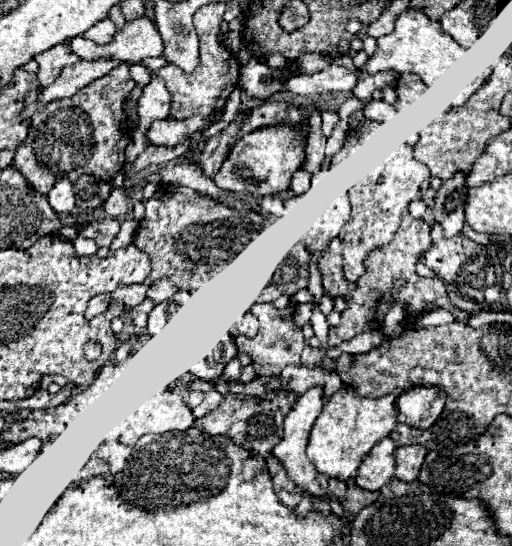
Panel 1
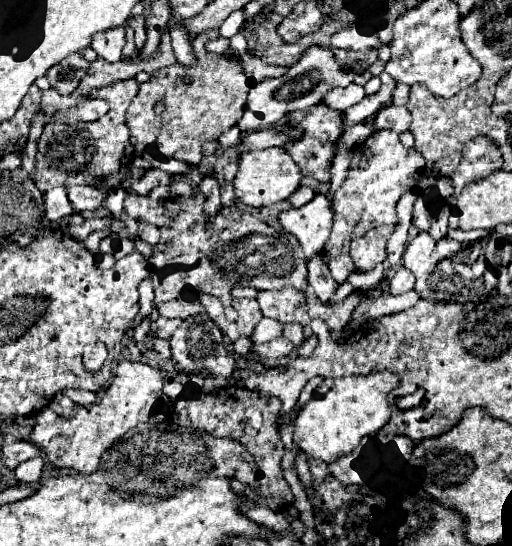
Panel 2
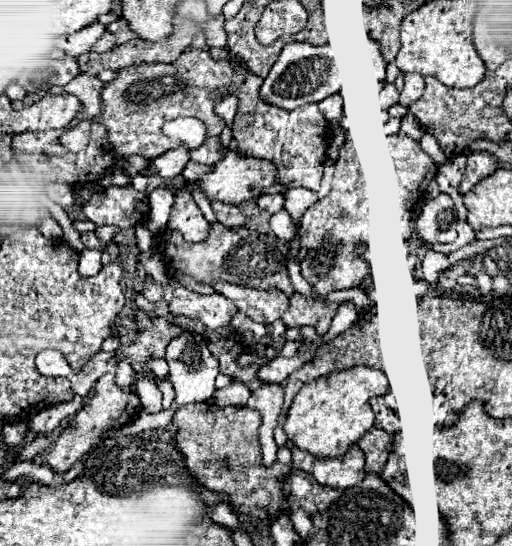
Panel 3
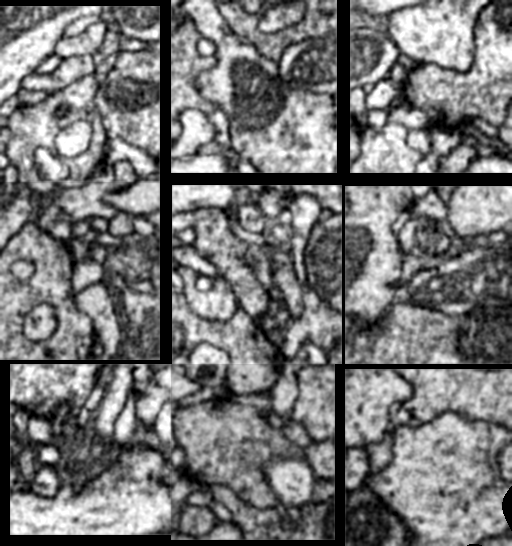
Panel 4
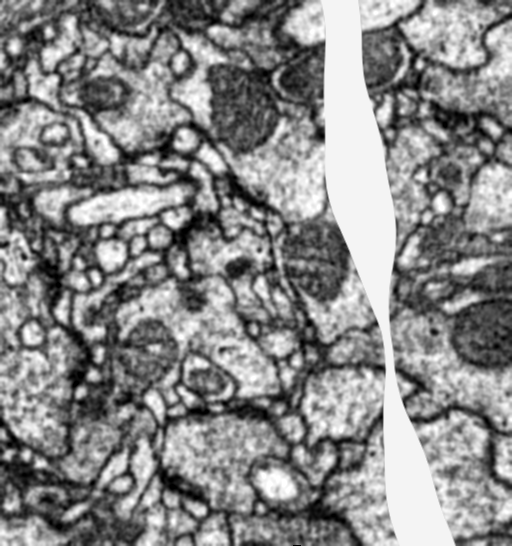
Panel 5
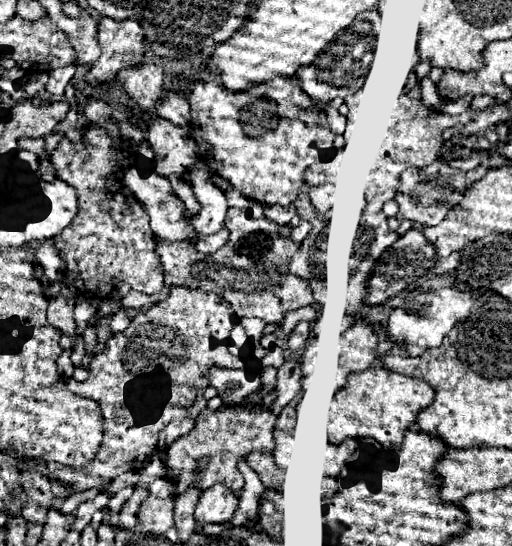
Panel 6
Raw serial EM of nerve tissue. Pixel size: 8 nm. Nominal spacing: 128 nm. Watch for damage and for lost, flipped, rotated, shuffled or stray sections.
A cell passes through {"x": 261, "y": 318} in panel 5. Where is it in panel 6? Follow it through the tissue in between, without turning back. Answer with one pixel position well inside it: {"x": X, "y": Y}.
{"x": 252, "y": 273}

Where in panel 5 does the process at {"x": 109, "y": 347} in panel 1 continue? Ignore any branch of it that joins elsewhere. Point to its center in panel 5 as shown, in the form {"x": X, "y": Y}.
{"x": 31, "y": 391}

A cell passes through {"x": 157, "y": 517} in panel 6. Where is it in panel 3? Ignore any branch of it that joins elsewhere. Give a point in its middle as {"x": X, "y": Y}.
{"x": 207, "y": 536}

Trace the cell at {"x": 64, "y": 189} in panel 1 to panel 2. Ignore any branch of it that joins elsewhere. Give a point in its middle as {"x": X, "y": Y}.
{"x": 57, "y": 205}

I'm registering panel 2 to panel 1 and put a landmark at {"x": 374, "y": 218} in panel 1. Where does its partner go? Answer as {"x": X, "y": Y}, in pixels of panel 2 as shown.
{"x": 367, "y": 212}

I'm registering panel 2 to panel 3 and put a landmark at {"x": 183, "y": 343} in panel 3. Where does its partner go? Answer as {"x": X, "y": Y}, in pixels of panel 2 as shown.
{"x": 197, "y": 341}

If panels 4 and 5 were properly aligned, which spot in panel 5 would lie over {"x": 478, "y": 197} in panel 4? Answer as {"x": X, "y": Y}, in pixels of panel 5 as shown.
{"x": 504, "y": 189}

